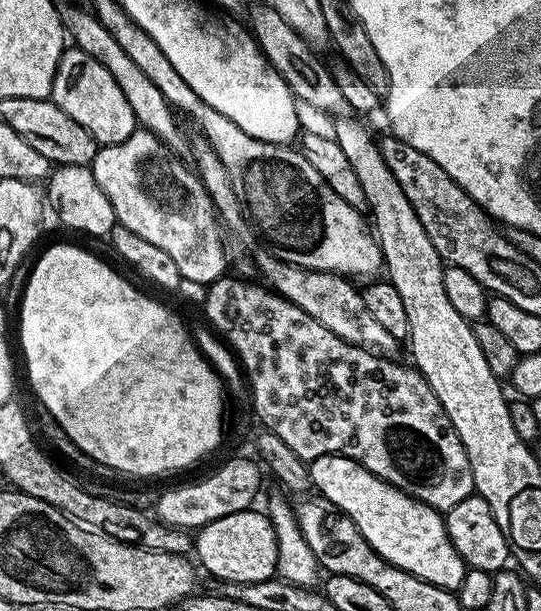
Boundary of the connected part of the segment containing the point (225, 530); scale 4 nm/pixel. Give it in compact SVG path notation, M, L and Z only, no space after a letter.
M247 510L228 514L197 529L192 548L198 551L197 563L207 568L218 582L251 584L271 579L277 570L277 540L265 511Z

